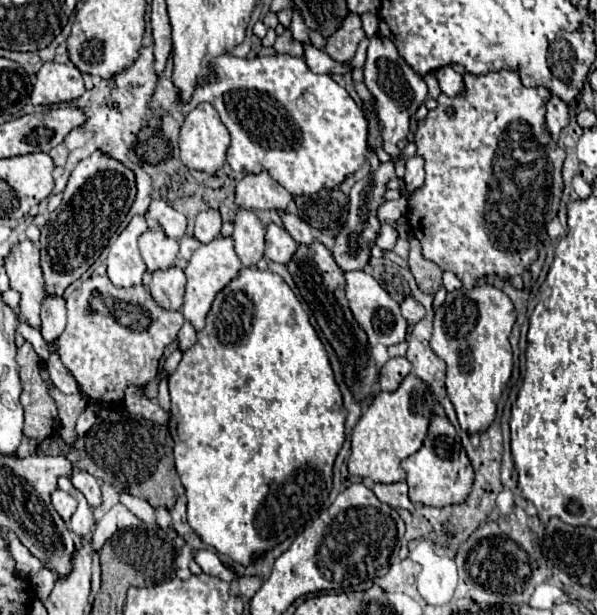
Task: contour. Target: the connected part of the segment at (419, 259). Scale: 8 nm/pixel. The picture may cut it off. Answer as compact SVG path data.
M413 236L409 240L411 244L411 252L409 252L409 270L415 276L419 288L423 292L437 292L441 286L441 268L435 262L429 262L423 252L421 252L421 244L419 240Z

